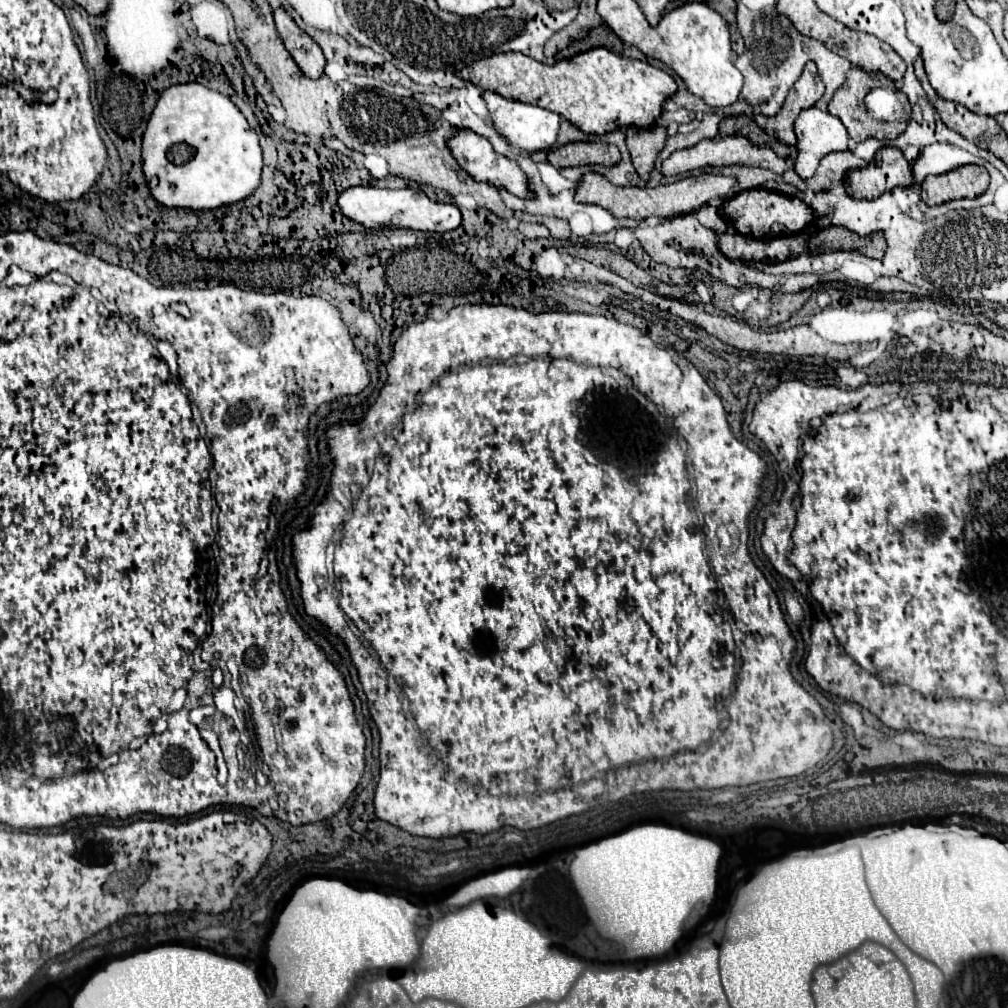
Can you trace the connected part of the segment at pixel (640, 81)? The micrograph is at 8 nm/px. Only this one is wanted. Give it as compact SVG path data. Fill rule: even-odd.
M605 48L581 52L553 66L541 64L521 52L503 52L461 68L457 76L505 98L557 112L587 134L607 134L623 126L649 128L661 116L663 102L677 90L675 80L661 68L617 56Z

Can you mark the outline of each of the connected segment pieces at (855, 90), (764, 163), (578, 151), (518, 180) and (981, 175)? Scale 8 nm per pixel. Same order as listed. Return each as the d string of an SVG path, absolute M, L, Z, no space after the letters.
M855 66L847 72L845 84L833 94L829 102L829 112L845 124L849 136L855 142L863 142L865 138L877 138L877 140L895 140L905 128L907 118L899 122L877 122L873 120L867 110L863 108L863 96L871 88L873 80L871 74L863 68Z
M715 136L713 140L701 140L699 144L691 146L691 148L683 148L673 152L665 162L663 162L663 176L677 176L695 168L703 168L703 166L727 166L727 164L745 164L745 166L761 166L761 168L769 168L777 174L783 174L787 164L785 158L779 158L771 148L767 146L755 146L749 138L745 136Z
M569 142L561 148L549 150L547 160L555 168L565 166L583 166L583 164L603 164L603 166L615 166L621 160L619 150L613 144L601 144L601 142Z
M459 130L451 140L449 140L449 148L453 152L453 156L457 158L457 162L477 180L477 182L489 182L497 188L505 188L507 192L519 196L519 198L531 198L533 192L529 190L529 182L525 172L519 168L519 164L515 160L509 160L507 156L501 156L493 150L493 146L489 144L489 140L485 140L483 136L477 136L471 130Z
M965 164L945 172L941 176L927 176L923 180L921 200L929 206L943 204L955 198L975 198L981 196L989 186L989 174L983 166Z

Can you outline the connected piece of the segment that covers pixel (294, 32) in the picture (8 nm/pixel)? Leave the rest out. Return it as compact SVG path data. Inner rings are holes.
M283 8L275 10L275 24L283 38L283 44L291 52L301 72L309 78L319 78L325 68L325 56L317 42L309 34L305 34Z

